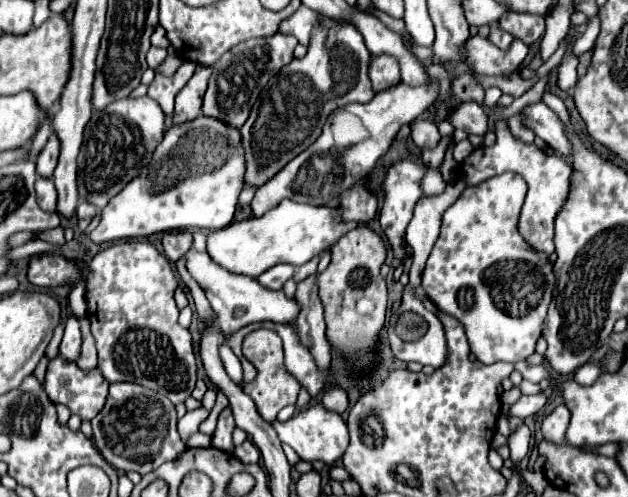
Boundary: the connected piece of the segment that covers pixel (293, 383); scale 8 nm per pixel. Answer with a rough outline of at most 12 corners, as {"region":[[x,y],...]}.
{"region":[[268,329],[244,339],[258,375],[244,391],[264,421],[294,405],[300,383]]}

